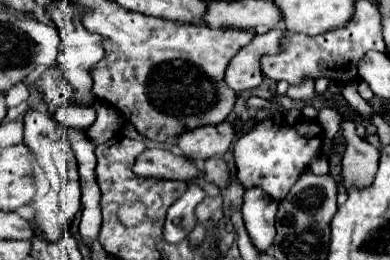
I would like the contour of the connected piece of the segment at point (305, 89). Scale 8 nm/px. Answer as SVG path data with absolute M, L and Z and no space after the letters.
M306 78L302 84L296 84L296 86L290 86L288 92L286 92L288 98L292 100L302 100L302 102L308 102L312 98L316 98L316 90L314 90L314 80L312 78Z

